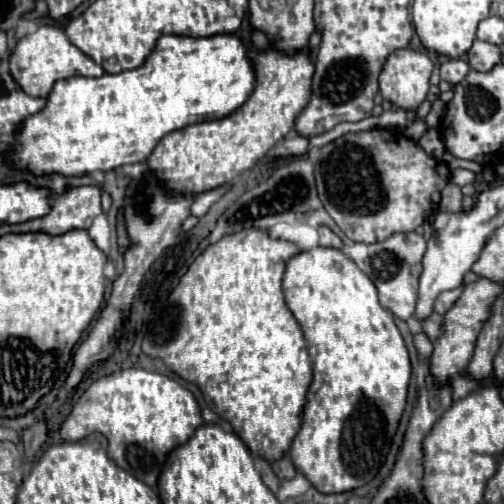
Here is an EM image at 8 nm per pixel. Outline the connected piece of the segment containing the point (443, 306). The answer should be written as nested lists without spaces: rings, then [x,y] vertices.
[[[460,286],[460,288],[454,288],[454,290],[448,290],[448,292],[442,292],[442,294],[436,298],[436,302],[434,302],[434,310],[436,310],[438,314],[444,314],[446,310],[450,310],[450,306],[458,300],[460,294],[462,294],[462,286]]]

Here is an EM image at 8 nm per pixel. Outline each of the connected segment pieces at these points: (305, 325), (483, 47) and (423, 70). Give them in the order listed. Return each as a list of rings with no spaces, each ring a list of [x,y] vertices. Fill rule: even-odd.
[[[318,246],[302,250],[286,262],[282,278],[286,306],[298,320],[308,354],[314,368],[314,378],[306,394],[302,424],[292,440],[290,458],[312,486],[322,494],[338,494],[368,484],[386,460],[392,436],[402,418],[408,382],[410,358],[404,340],[394,324],[394,316],[378,302],[376,284],[338,248]]]
[[[474,40],[470,52],[468,52],[468,64],[470,68],[478,70],[478,72],[486,72],[492,66],[496,66],[500,62],[500,48],[484,42],[484,40]]]
[[[412,48],[394,50],[378,78],[380,94],[402,110],[416,110],[428,94],[432,60]]]

